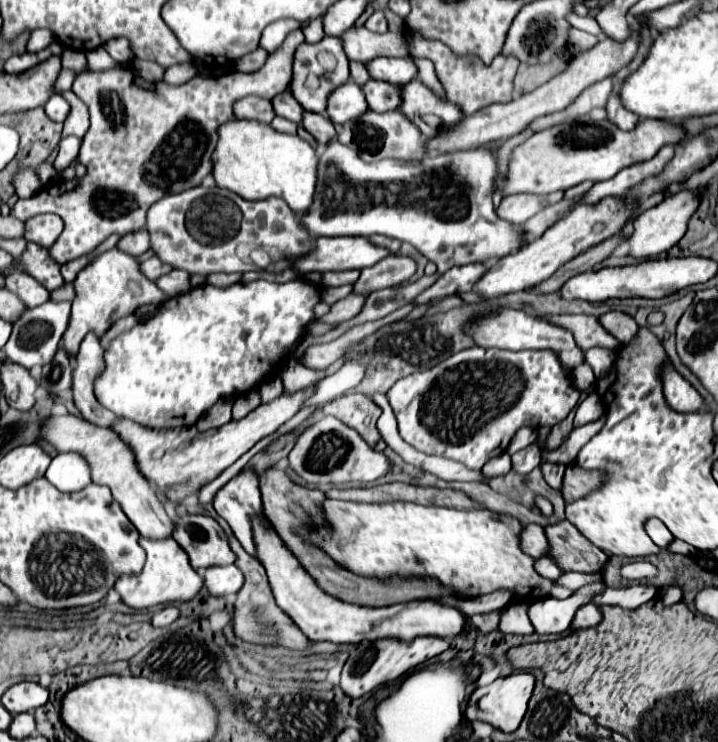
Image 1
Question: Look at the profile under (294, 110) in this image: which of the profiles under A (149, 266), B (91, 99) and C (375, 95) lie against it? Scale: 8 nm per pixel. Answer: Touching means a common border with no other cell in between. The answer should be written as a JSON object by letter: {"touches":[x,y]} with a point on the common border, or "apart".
{"A":"apart","B":{"touches":[279,93]},"C":"apart"}

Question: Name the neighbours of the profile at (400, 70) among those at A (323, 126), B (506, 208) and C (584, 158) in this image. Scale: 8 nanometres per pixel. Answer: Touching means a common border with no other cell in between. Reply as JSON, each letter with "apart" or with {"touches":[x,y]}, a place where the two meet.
{"A":"apart","B":"apart","C":"apart"}

